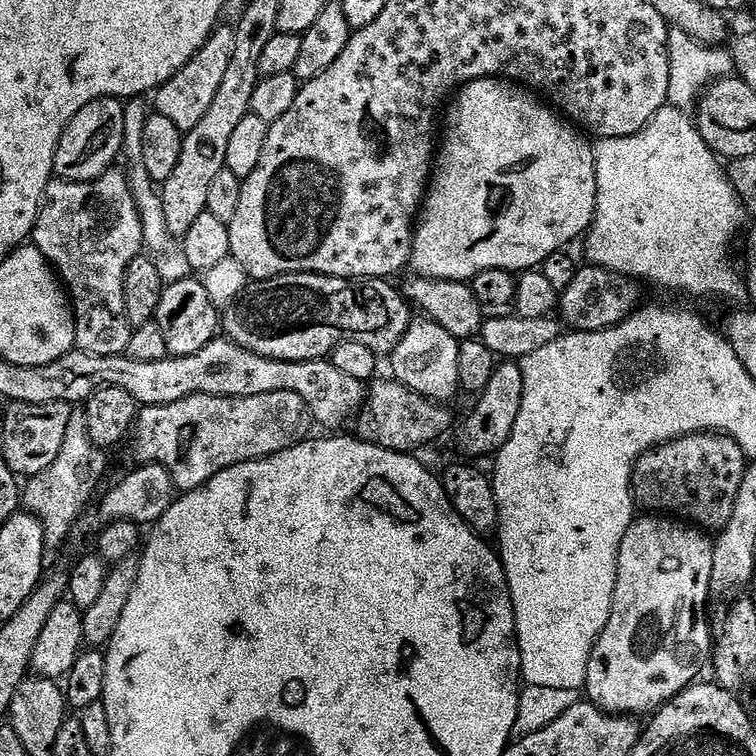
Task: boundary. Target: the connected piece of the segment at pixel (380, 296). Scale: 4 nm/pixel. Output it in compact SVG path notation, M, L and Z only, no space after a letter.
M283 272L269 280L249 283L242 295L233 300L222 312L222 332L243 348L272 360L322 360L331 357L340 343L358 340L376 352L377 357L388 358L406 334L410 323L409 305L387 279L347 280L337 276L323 276L312 272Z

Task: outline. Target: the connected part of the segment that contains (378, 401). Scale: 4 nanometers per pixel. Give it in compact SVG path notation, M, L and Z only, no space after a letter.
M387 378L381 384L373 383L366 396L366 403L358 413L360 420L359 439L367 440L370 444L381 444L383 448L395 448L397 450L416 450L419 444L432 444L439 436L444 436L452 428L451 407L443 403L437 403L416 393L412 386L401 384L395 379Z

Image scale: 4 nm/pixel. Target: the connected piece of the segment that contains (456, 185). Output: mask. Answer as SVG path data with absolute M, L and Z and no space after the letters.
M500 78L471 80L459 89L458 95L451 101L451 104L453 103L452 109L450 109L451 104L447 109L447 112L449 111L448 121L445 124L443 121L442 124L442 139L438 144L438 155L434 160L428 191L418 213L418 223L414 228L410 264L415 275L436 280L471 282L480 272L492 269L503 269L511 274L521 274L529 270L539 269L543 260L550 259L559 248L566 247L571 240L578 238L580 240L588 232L592 220L595 218L596 202L596 153L593 145L590 143L589 137L577 131L563 115L553 111L543 99L540 101L535 100L535 98L540 99L531 91L525 90L515 83L505 82Z

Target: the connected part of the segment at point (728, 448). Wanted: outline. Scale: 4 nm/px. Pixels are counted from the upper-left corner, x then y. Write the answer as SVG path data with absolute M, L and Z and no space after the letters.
M698 432L695 436L681 436L668 444L660 444L644 452L636 461L632 472L632 490L637 501L645 504L645 509L656 514L667 514L684 522L691 522L701 530L719 530L730 522L730 514L734 514L734 502L738 498L738 490L742 486L746 457L744 452L730 437L714 432Z

